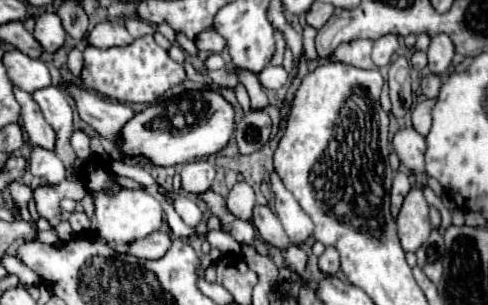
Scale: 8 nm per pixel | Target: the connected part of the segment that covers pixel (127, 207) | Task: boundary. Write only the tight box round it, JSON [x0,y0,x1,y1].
[66,167,162,246]

